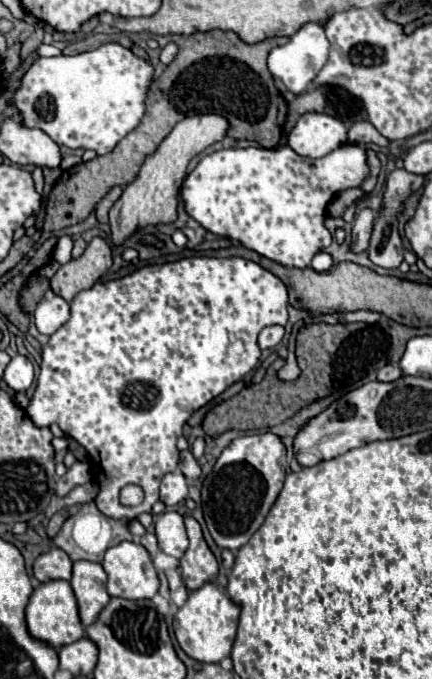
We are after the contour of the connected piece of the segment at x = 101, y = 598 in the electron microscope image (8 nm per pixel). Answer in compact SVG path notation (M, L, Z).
M75 561L73 563L73 577L69 583L71 583L71 589L77 599L81 623L87 627L97 619L101 609L111 599L105 589L107 575L99 563Z

